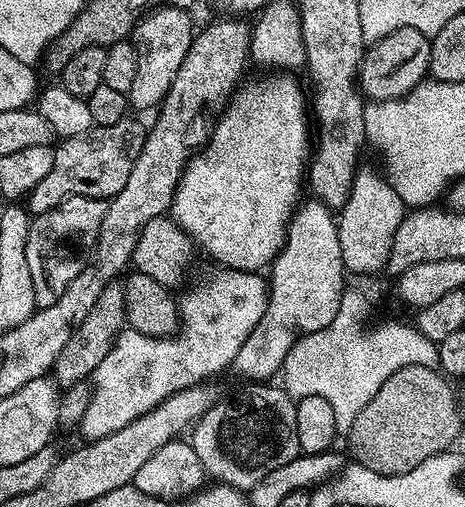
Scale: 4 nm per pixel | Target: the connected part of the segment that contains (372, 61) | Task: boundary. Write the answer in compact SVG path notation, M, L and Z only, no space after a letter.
M402 27L386 34L364 50L358 70L358 89L368 101L397 101L429 76L430 37L413 27Z

